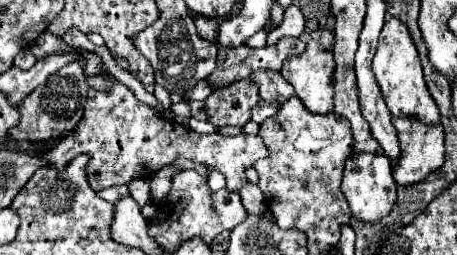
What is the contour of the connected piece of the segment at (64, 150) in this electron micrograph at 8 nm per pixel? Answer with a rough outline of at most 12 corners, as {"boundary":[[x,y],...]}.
{"boundary":[[114,76],[90,90],[72,134],[42,150],[64,170],[88,154],[88,184],[152,178],[186,158],[246,184],[260,136],[198,134]]}

